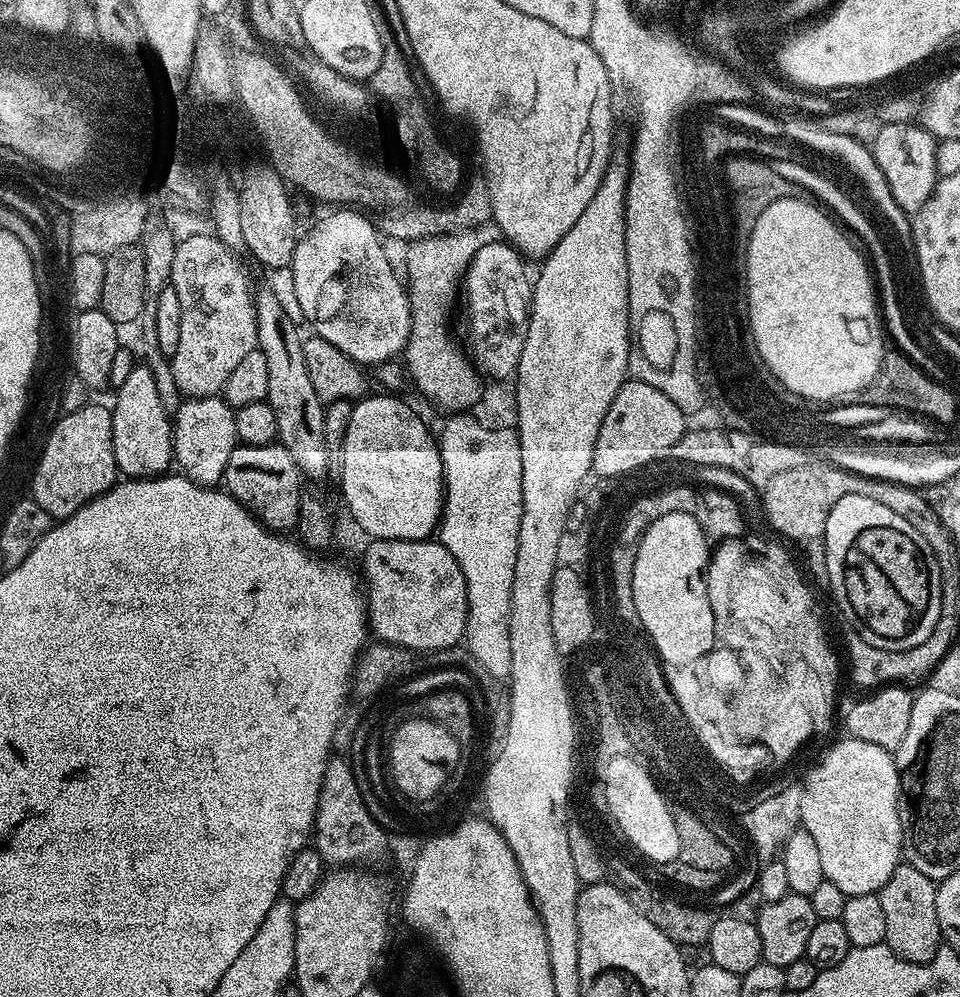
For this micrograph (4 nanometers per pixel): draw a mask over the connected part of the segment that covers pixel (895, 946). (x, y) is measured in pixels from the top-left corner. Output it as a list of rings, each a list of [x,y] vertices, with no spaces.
[[[901,862],[890,874],[886,886],[879,890],[882,911],[886,918],[886,938],[884,943],[898,958],[906,962],[925,964],[934,958],[942,946],[940,927],[938,926],[938,906],[936,905],[937,881],[926,878],[922,870],[914,870],[906,862]]]

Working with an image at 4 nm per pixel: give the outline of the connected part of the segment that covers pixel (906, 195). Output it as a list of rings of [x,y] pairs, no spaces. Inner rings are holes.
[[[919,123],[882,124],[878,138],[871,146],[871,152],[886,176],[890,192],[898,206],[909,214],[915,214],[930,198],[936,189],[938,171],[936,172],[936,147],[938,141]]]

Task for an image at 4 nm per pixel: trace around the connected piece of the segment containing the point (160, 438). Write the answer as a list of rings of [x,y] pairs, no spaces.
[[[137,363],[127,375],[126,382],[117,387],[114,394],[116,394],[116,404],[111,405],[112,445],[114,446],[114,462],[117,473],[121,477],[133,480],[151,480],[154,476],[165,475],[174,464],[172,420],[169,412],[162,406],[162,398],[158,395],[158,382],[154,382],[154,374],[149,370],[147,363]]]

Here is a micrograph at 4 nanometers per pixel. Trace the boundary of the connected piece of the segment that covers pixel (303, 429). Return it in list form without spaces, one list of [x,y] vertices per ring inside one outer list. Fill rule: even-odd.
[[[261,287],[254,296],[256,302],[256,347],[262,354],[266,354],[266,368],[269,370],[270,386],[268,387],[268,405],[274,410],[274,418],[278,421],[278,440],[286,450],[290,450],[290,458],[298,466],[301,477],[320,480],[330,471],[328,462],[328,447],[326,446],[326,422],[324,421],[325,403],[314,394],[314,386],[310,383],[310,374],[306,374],[306,358],[302,358],[304,340],[298,329],[297,321],[292,320],[286,310],[282,310],[278,298],[267,288]]]

